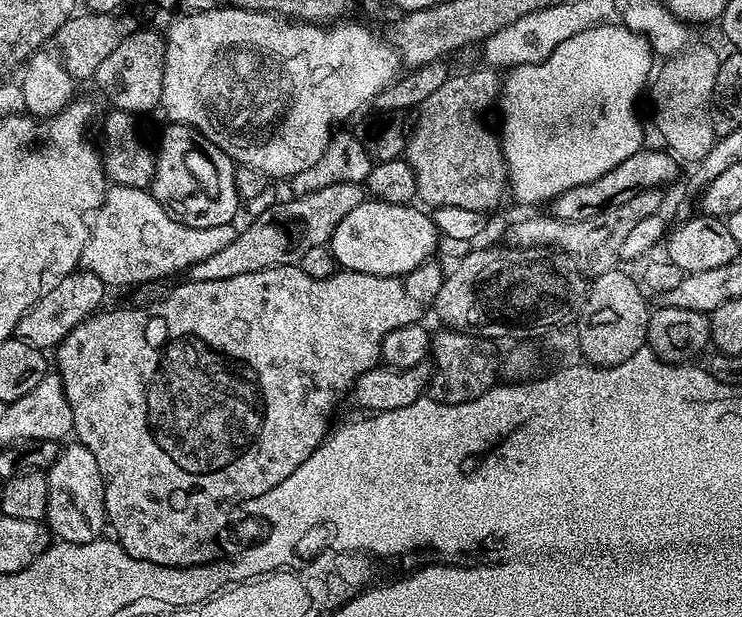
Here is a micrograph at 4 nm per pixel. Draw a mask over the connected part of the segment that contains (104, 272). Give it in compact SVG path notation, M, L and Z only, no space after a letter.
M112 186L104 193L104 201L91 217L88 241L86 250L82 250L80 268L102 278L105 286L117 284L118 287L124 288L127 284L137 286L150 283L152 280L167 281L168 276L174 275L175 272L187 273L188 269L194 266L194 262L202 262L204 258L210 258L210 254L218 254L218 250L222 250L224 246L230 246L230 242L234 242L236 233L237 229L232 224L191 228L174 219L152 197L151 191L142 188Z

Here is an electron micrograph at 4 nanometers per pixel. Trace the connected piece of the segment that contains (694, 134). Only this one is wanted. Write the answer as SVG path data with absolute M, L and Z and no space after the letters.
M695 46L689 47L687 50L680 53L679 56L674 56L663 61L664 64L659 65L658 71L655 73L654 79L650 84L650 92L652 88L652 112L656 115L656 128L660 131L660 136L665 140L667 151L671 152L673 156L676 157L677 161L684 162L684 160L689 160L689 165L694 166L702 158L706 158L706 154L710 154L710 150L715 146L718 139L718 133L716 130L716 125L714 123L714 93L716 91L716 79L718 78L718 70L720 69L721 57L719 55L715 56L708 48L695 48Z

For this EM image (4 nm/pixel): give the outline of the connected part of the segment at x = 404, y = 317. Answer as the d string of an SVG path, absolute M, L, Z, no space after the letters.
M436 262L418 266L401 276L375 276L347 270L337 270L331 276L311 276L297 265L283 264L261 272L238 274L238 278L222 278L218 282L185 279L184 284L173 287L167 298L156 305L148 308L126 306L113 312L101 310L74 326L54 349L54 368L64 387L66 402L70 402L75 439L84 444L86 450L94 454L94 462L98 462L98 470L104 479L104 515L110 528L116 531L116 543L135 560L154 562L158 566L196 567L209 561L208 552L214 549L200 548L200 544L208 544L208 540L219 541L220 531L229 527L235 508L237 511L246 501L274 490L282 478L290 478L284 468L296 470L326 439L324 419L331 414L332 407L351 393L358 377L381 363L380 347L390 330L418 324L425 319L424 311L435 305L445 275L445 269L440 269Z

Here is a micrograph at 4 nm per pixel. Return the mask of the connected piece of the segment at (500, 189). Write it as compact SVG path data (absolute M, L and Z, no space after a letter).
M479 66L473 72L468 72L465 76L456 76L456 74L449 75L446 82L442 82L442 86L438 86L438 90L434 90L434 94L430 94L430 98L426 98L426 102L422 102L419 106L418 111L415 113L416 116L416 129L411 129L410 135L408 136L408 146L406 149L406 159L410 167L414 170L416 175L416 194L417 197L426 203L432 204L433 209L438 208L461 208L462 210L474 210L481 214L487 214L491 208L496 208L500 204L500 199L503 198L504 192L509 191L510 185L508 182L508 169L504 163L504 151L500 148L500 138L495 131L492 132L487 128L486 125L480 121L480 116L476 112L484 112L488 107L497 103L500 95L500 85L502 83L502 76L497 69L491 66Z

